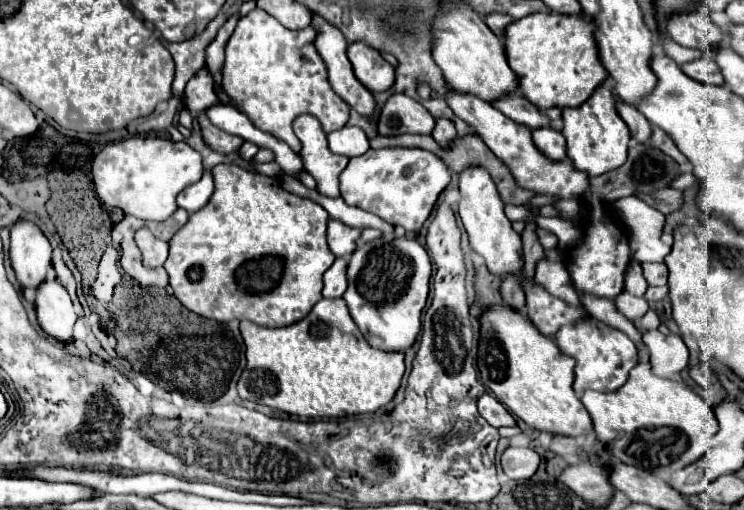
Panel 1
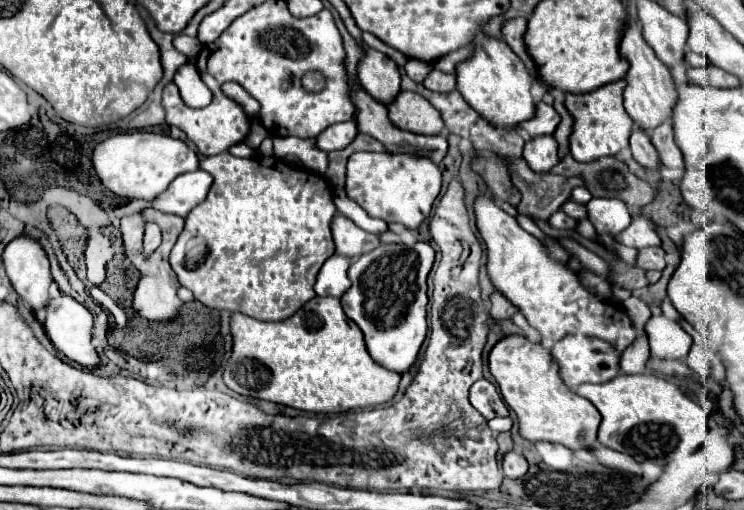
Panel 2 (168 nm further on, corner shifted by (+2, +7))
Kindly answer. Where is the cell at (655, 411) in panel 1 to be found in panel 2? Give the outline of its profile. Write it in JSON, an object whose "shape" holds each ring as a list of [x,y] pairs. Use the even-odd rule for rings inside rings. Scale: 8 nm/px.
{"shape":[[[646,372],[644,374],[618,374],[614,380],[604,382],[604,384],[580,384],[576,388],[576,392],[582,398],[588,398],[602,414],[598,442],[612,450],[630,454],[636,462],[650,460],[654,464],[664,466],[674,450],[686,450],[688,454],[692,454],[704,444],[708,410],[704,410],[700,404],[690,400],[676,384],[672,384],[670,380],[666,380],[662,376],[646,374]]]}

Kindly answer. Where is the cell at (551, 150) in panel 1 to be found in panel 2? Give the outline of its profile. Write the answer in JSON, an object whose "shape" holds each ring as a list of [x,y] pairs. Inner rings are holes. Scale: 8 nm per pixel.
{"shape":[[[536,136],[524,144],[524,160],[534,172],[548,172],[558,164],[558,142],[554,136]]]}

